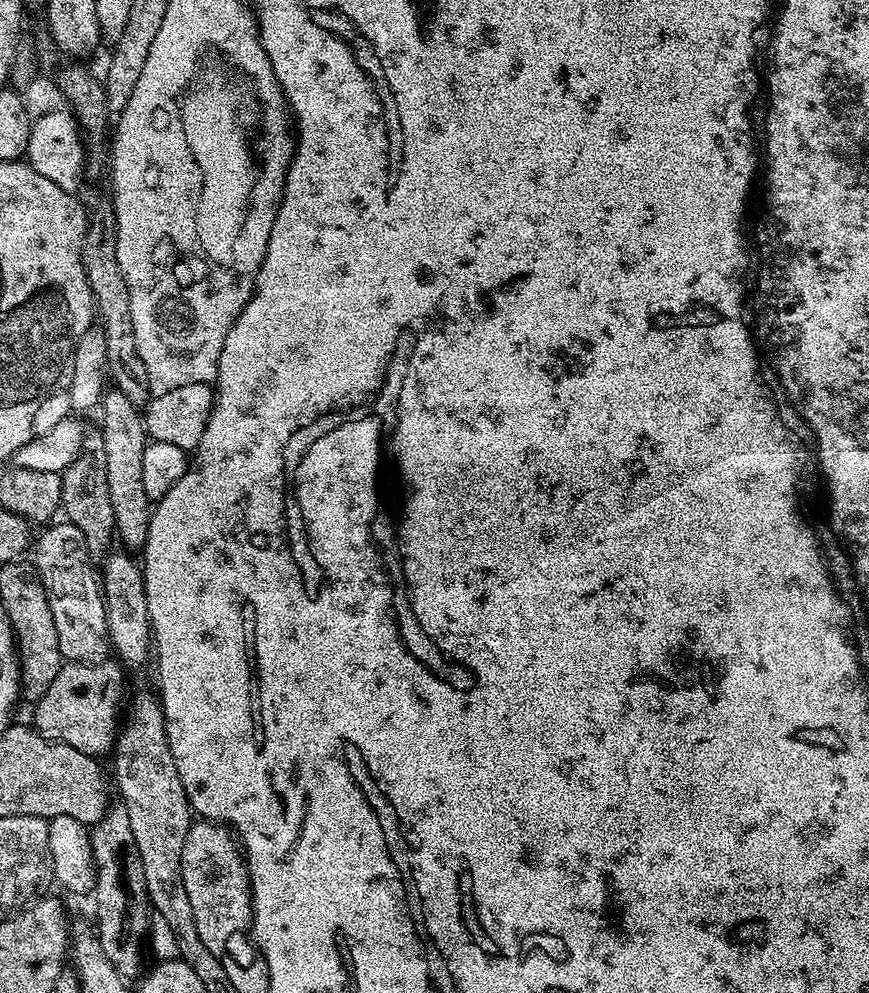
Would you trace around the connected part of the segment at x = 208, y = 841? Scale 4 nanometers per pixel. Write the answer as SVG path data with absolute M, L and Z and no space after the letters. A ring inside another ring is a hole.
M201 819L193 823L182 846L182 878L202 946L206 946L210 954L223 957L232 936L254 920L248 865L237 837L223 823L214 820Z

